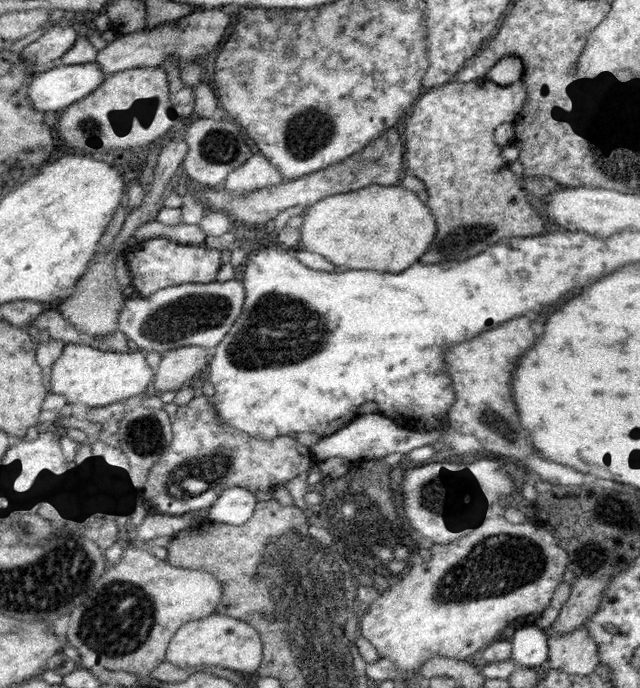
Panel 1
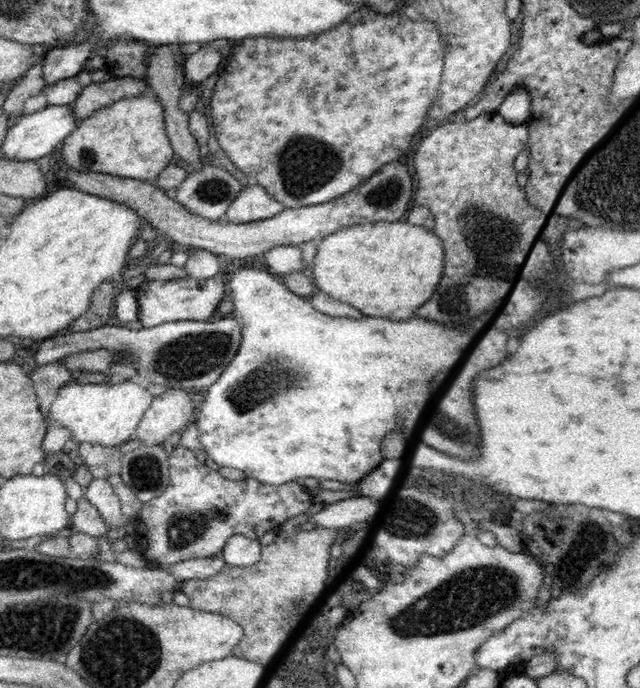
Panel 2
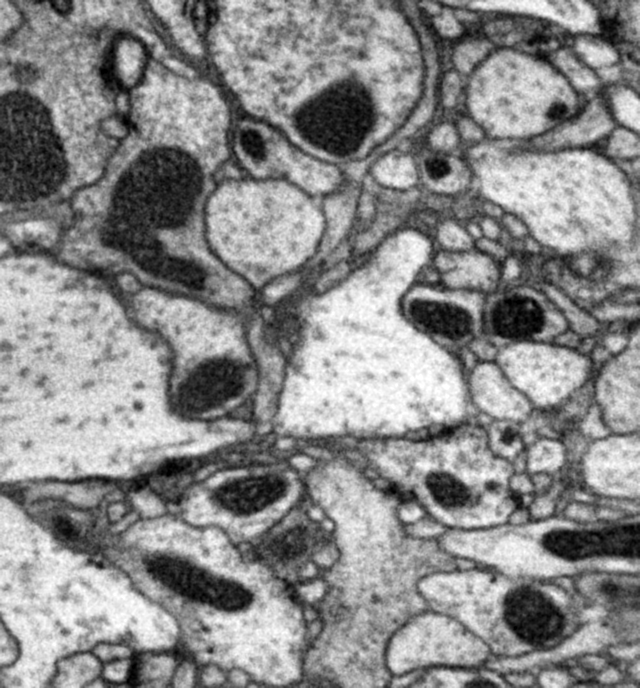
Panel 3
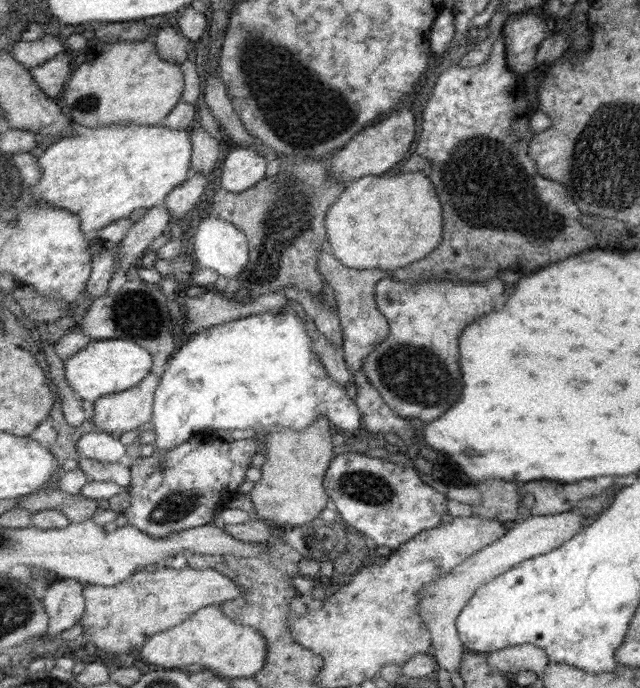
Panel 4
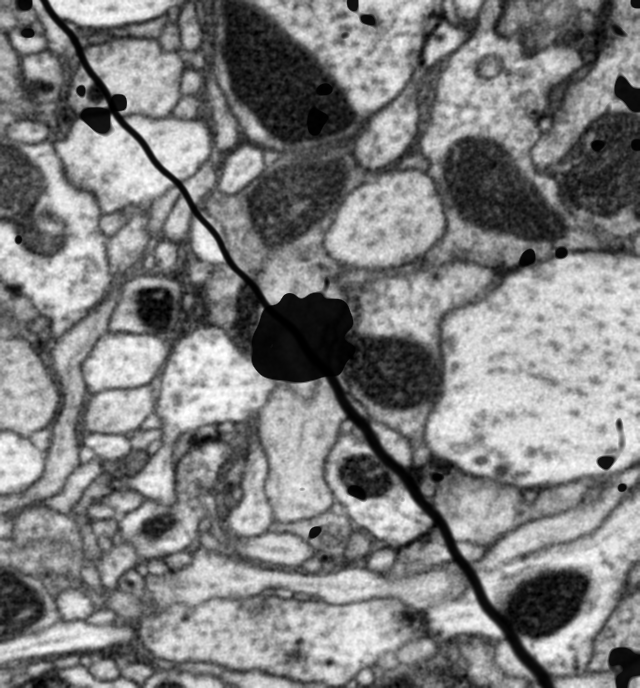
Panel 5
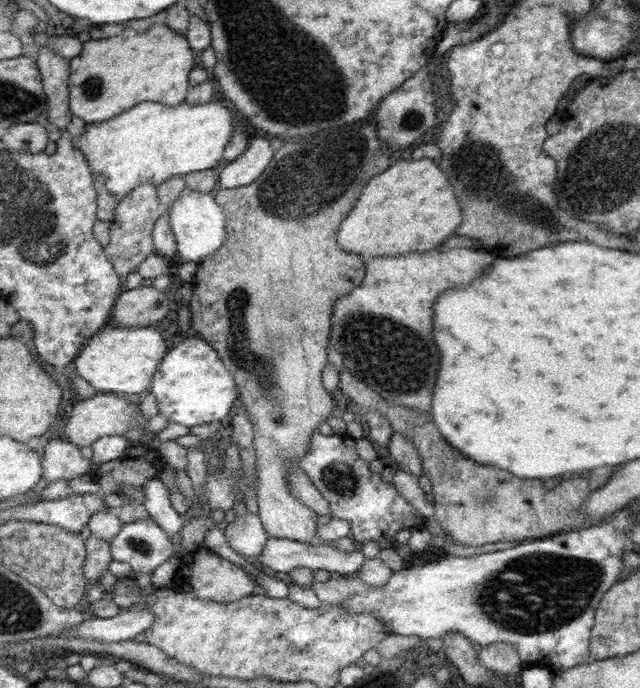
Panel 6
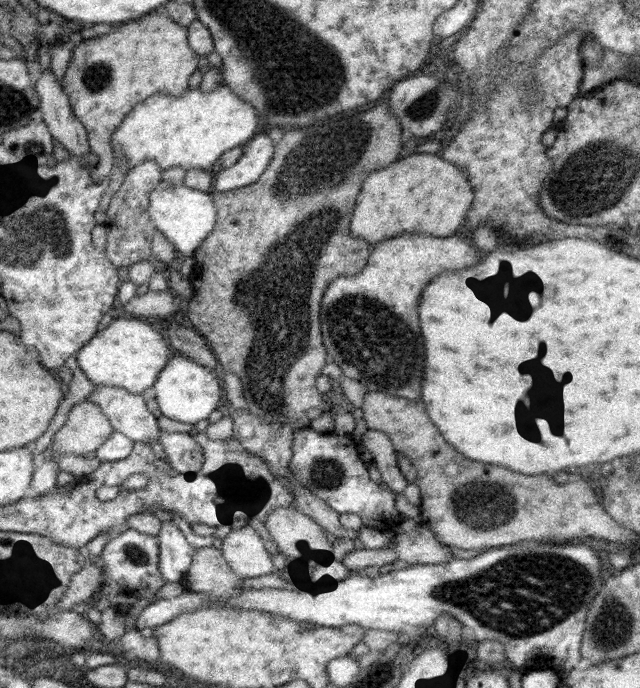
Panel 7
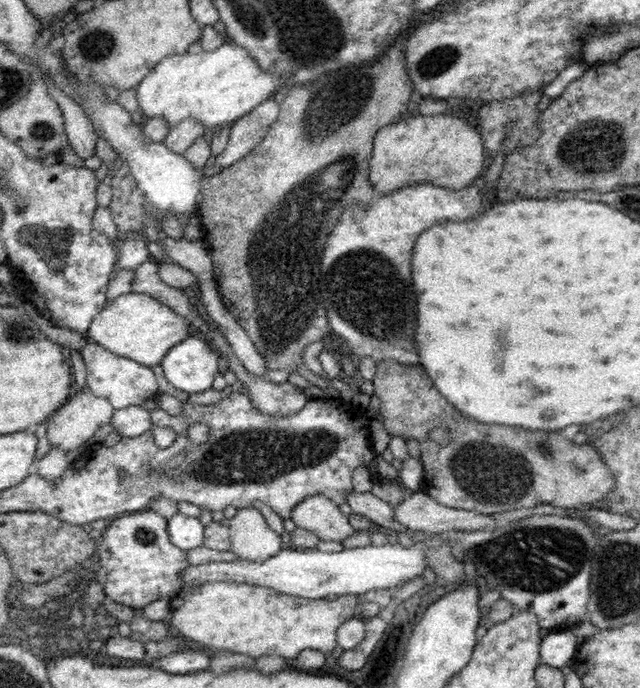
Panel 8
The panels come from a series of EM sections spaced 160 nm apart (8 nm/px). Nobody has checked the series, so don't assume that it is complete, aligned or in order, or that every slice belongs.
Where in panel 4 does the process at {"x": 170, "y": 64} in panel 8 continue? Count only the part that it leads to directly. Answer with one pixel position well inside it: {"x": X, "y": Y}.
{"x": 102, "y": 174}

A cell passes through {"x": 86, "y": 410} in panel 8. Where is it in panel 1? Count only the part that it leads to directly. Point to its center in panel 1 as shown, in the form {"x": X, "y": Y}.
{"x": 175, "y": 367}

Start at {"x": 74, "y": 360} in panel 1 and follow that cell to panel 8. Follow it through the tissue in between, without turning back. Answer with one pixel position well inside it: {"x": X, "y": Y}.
{"x": 134, "y": 326}

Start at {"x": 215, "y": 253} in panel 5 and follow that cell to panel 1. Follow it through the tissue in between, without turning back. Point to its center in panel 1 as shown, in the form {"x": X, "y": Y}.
{"x": 311, "y": 346}

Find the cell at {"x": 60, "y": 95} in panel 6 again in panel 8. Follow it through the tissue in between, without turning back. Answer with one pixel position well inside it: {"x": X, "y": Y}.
{"x": 81, "y": 134}

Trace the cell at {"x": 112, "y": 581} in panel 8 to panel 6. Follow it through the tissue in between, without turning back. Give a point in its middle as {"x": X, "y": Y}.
{"x": 144, "y": 546}

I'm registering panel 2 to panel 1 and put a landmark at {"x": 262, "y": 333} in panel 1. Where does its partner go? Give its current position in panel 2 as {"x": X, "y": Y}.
{"x": 261, "y": 372}

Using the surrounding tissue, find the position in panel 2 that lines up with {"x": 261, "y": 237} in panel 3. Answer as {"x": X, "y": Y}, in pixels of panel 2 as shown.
{"x": 391, "y": 275}

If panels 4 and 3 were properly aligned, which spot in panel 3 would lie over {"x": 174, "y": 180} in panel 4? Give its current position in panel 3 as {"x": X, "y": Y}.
{"x": 465, "y": 180}

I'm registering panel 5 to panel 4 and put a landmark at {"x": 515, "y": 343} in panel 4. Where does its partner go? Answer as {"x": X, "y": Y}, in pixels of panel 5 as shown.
{"x": 509, "y": 347}

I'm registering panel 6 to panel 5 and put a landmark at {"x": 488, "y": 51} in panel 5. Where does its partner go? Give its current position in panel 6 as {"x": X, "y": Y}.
{"x": 492, "y": 48}

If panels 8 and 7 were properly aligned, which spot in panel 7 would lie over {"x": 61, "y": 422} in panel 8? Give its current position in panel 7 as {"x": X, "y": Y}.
{"x": 51, "y": 446}

